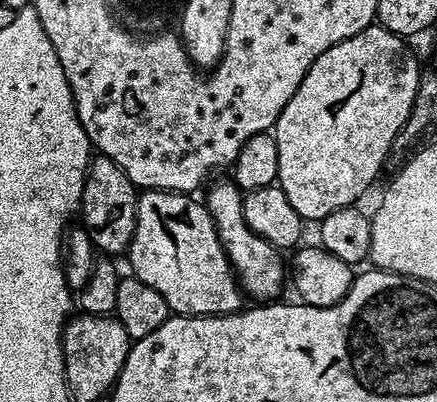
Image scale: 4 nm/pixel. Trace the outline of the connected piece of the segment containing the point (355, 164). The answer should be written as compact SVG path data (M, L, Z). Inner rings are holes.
M375 22L360 30L360 34L352 34L352 38L324 50L312 62L308 74L304 74L304 82L300 82L296 94L288 98L288 106L284 106L272 129L276 150L280 150L276 183L288 194L288 202L292 202L303 221L320 222L332 210L357 205L378 171L383 171L392 142L412 110L412 98L416 98L418 89L420 67L406 44L409 43L403 37Z

